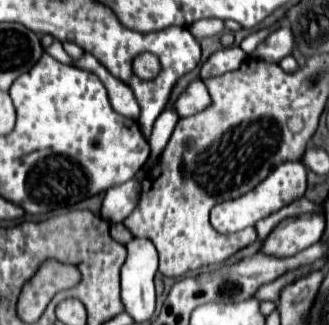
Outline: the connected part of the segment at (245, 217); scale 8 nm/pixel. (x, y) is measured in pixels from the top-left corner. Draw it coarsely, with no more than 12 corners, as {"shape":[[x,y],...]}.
{"shape":[[283,162],[257,188],[211,210],[219,234],[255,226],[307,189],[302,162]]}

